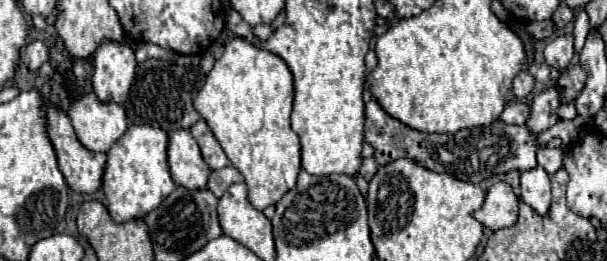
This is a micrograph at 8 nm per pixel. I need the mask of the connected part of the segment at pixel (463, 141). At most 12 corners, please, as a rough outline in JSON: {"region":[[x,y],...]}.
{"region":[[372,99],[364,139],[378,165],[410,159],[480,183],[536,167],[534,135],[494,121],[434,135]]}

